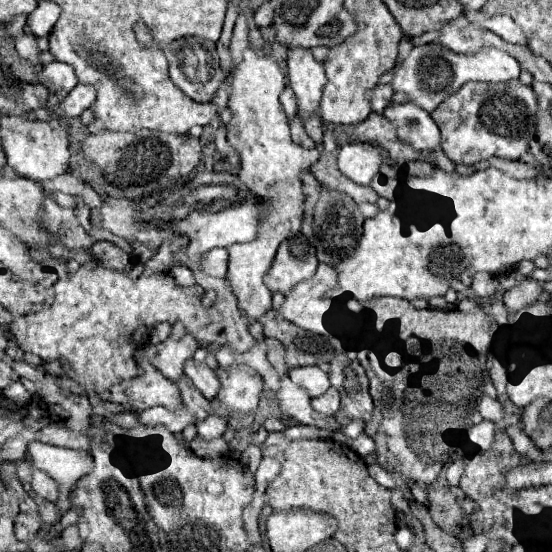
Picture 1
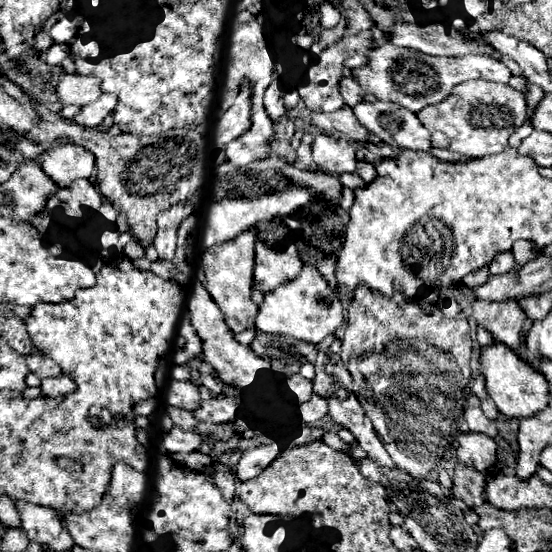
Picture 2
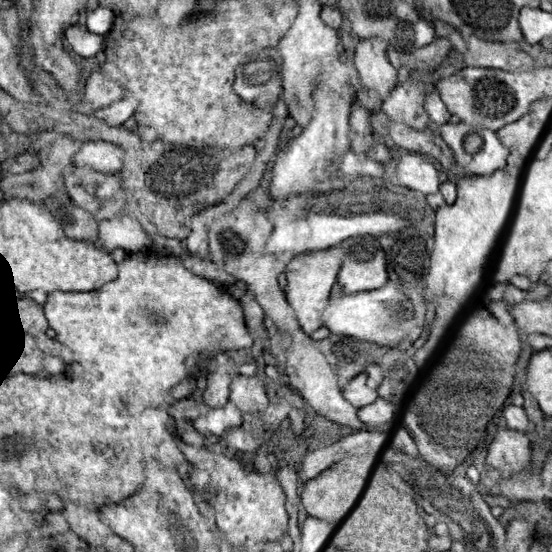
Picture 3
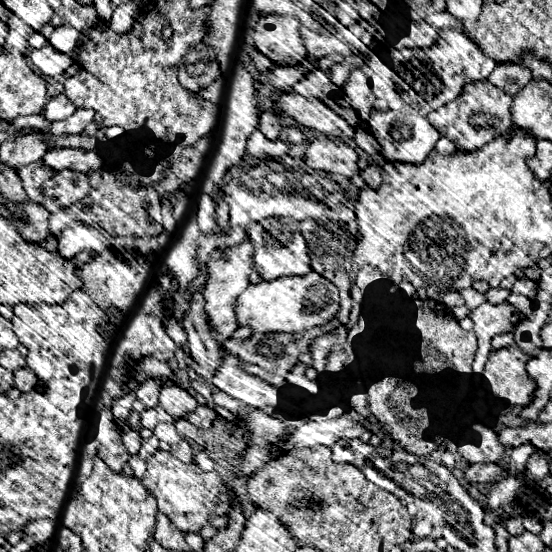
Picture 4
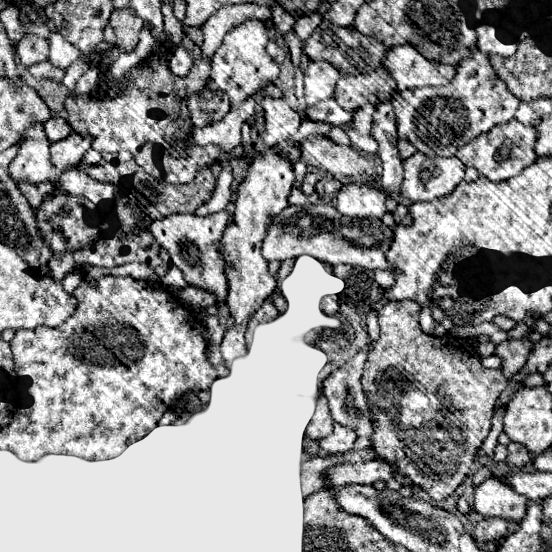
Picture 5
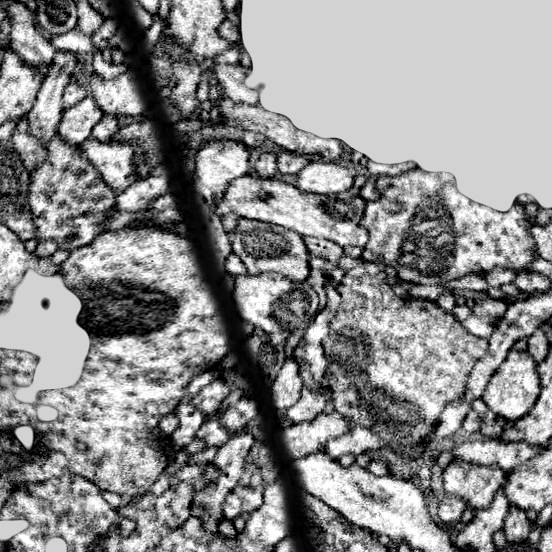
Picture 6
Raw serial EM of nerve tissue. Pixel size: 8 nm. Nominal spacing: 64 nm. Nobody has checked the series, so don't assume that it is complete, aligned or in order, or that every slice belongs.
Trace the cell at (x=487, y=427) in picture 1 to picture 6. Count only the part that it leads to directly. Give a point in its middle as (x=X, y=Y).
(x=480, y=486)

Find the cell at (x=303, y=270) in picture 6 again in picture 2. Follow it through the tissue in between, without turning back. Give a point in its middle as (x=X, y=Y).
(x=278, y=260)

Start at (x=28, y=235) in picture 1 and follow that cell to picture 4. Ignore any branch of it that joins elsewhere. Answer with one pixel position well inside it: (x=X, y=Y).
(x=26, y=149)

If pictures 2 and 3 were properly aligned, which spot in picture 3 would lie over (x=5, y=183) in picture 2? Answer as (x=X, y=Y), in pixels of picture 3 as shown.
(x=34, y=171)

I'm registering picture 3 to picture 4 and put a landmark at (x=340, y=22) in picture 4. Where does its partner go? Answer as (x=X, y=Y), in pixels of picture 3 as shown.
(x=418, y=40)

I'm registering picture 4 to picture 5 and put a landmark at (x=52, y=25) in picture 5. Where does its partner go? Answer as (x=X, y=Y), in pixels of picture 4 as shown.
(x=54, y=14)

